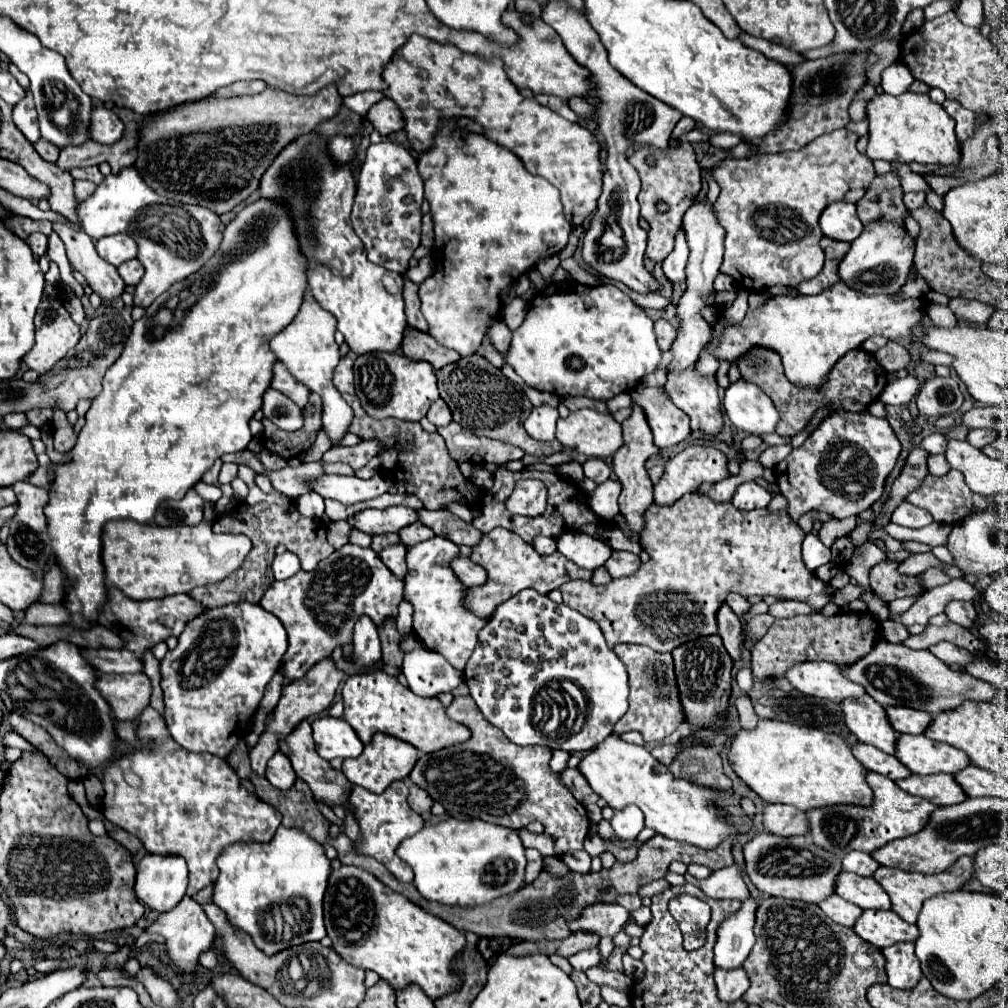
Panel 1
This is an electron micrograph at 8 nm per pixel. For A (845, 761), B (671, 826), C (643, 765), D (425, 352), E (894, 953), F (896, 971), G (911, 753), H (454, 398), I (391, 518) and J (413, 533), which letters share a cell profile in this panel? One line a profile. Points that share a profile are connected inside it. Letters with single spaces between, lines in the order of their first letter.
A
B C
D
E F
G
H
I
J

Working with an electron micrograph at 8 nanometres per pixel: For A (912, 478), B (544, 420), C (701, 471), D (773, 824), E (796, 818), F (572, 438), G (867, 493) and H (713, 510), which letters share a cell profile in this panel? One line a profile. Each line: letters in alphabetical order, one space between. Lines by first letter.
A
B
C
D E
F
G
H

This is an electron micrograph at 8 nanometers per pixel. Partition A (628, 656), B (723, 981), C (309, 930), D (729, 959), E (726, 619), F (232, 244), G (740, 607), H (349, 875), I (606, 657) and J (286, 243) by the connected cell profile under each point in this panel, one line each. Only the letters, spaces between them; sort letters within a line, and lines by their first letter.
A
B
C
D
E
F J
G
H
I

